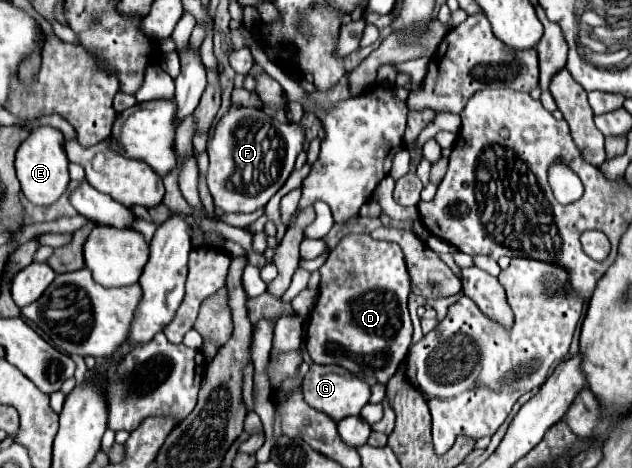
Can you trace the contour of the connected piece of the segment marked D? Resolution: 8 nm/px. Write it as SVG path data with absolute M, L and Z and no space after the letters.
M358 233L344 235L342 241L330 251L326 263L320 267L320 295L306 325L306 347L310 359L320 365L342 365L368 385L386 385L408 355L408 347L412 341L408 295L410 275L406 269L404 253L398 243L376 241L370 235Z

